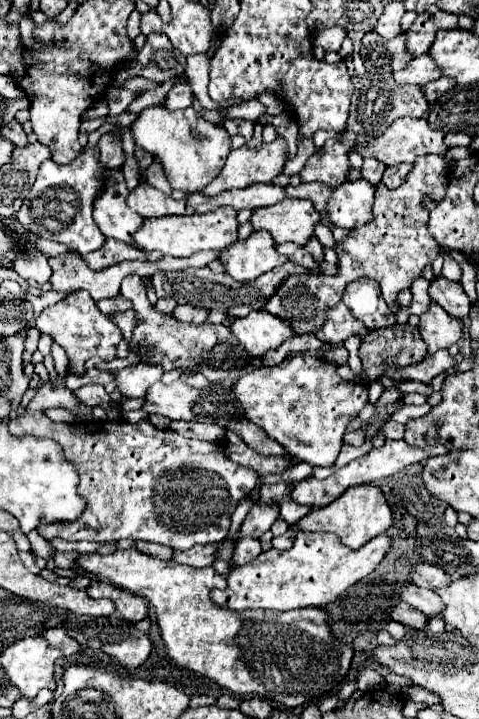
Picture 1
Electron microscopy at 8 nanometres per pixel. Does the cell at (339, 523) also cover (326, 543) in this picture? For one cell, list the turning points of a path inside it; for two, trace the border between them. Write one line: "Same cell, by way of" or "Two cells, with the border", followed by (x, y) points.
Two cells, with the border (301, 531), (335, 534), (339, 538), (341, 545), (346, 545), (352, 550), (357, 550), (360, 546), (366, 545), (371, 539), (386, 534)

